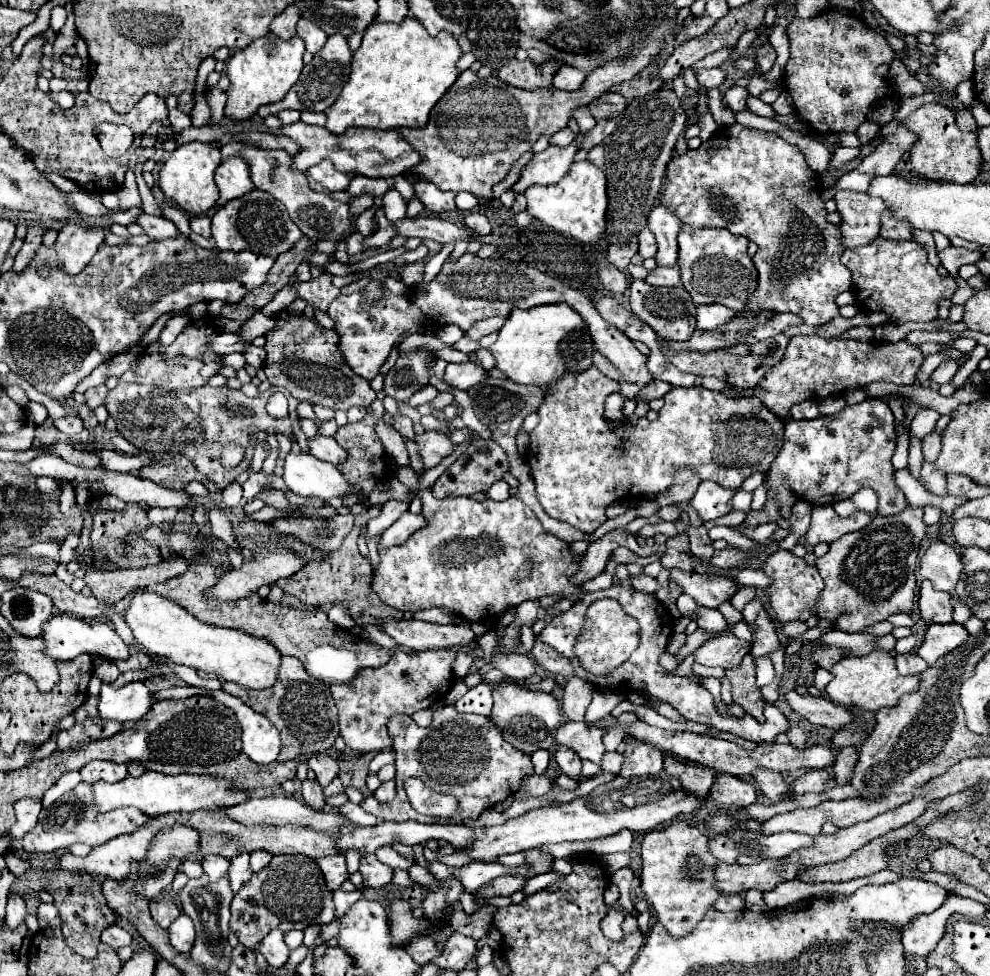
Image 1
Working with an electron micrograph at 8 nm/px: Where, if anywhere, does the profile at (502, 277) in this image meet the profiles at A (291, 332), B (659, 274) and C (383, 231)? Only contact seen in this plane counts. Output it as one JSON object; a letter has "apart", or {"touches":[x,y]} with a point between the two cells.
{"A":{"touches":[345,360]},"B":"apart","C":"apart"}

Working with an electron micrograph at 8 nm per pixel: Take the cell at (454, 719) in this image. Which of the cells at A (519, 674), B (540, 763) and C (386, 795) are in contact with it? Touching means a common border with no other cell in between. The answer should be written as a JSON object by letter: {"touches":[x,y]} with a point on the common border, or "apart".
{"A":"apart","B":{"touches":[532,763]},"C":{"touches":[390,800]}}

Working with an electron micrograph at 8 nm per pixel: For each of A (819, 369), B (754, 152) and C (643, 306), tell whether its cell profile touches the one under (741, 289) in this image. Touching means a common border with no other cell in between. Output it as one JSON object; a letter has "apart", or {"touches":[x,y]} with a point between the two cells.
{"A":"apart","B":{"touches":[719,227]},"C":{"touches":[688,294]}}

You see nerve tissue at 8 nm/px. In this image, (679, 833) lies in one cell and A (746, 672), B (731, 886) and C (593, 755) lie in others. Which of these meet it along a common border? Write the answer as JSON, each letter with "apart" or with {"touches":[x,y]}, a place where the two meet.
{"A":"apart","B":{"touches":[715,879]},"C":"apart"}

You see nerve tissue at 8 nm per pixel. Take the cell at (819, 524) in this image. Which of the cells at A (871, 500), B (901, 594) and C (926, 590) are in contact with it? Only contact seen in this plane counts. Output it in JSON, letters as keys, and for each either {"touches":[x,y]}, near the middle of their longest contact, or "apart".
{"A":{"touches":[866,512]},"B":{"touches":[853,531]},"C":"apart"}

